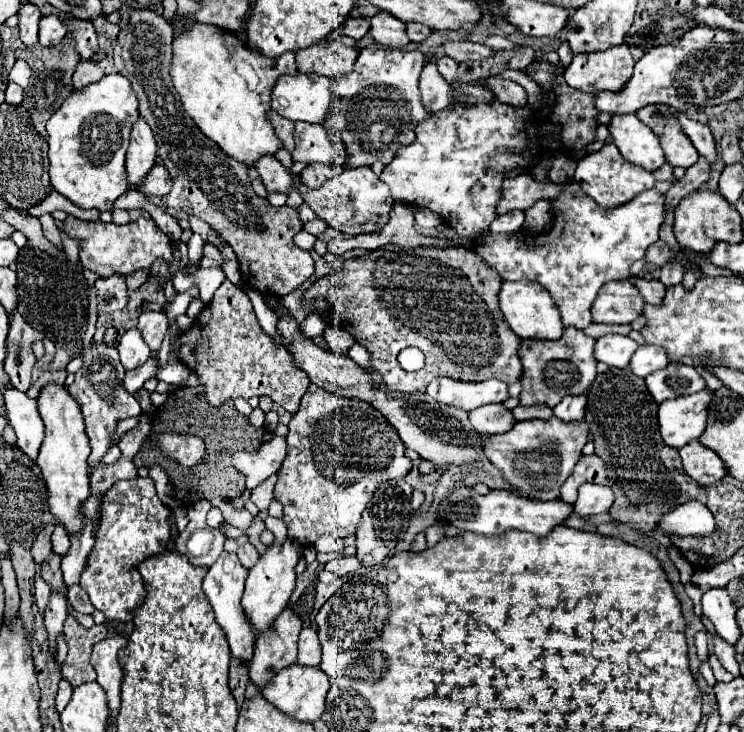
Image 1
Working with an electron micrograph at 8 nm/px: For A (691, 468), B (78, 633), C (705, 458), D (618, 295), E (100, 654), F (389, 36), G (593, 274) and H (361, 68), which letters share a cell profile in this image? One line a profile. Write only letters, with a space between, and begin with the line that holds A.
A C
B
D
E
F
G
H

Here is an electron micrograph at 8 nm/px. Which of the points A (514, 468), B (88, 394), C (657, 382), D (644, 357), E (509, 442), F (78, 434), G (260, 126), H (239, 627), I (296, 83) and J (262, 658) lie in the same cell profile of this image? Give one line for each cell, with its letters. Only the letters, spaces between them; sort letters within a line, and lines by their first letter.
A E
B
C
D
F
G
H
I
J

